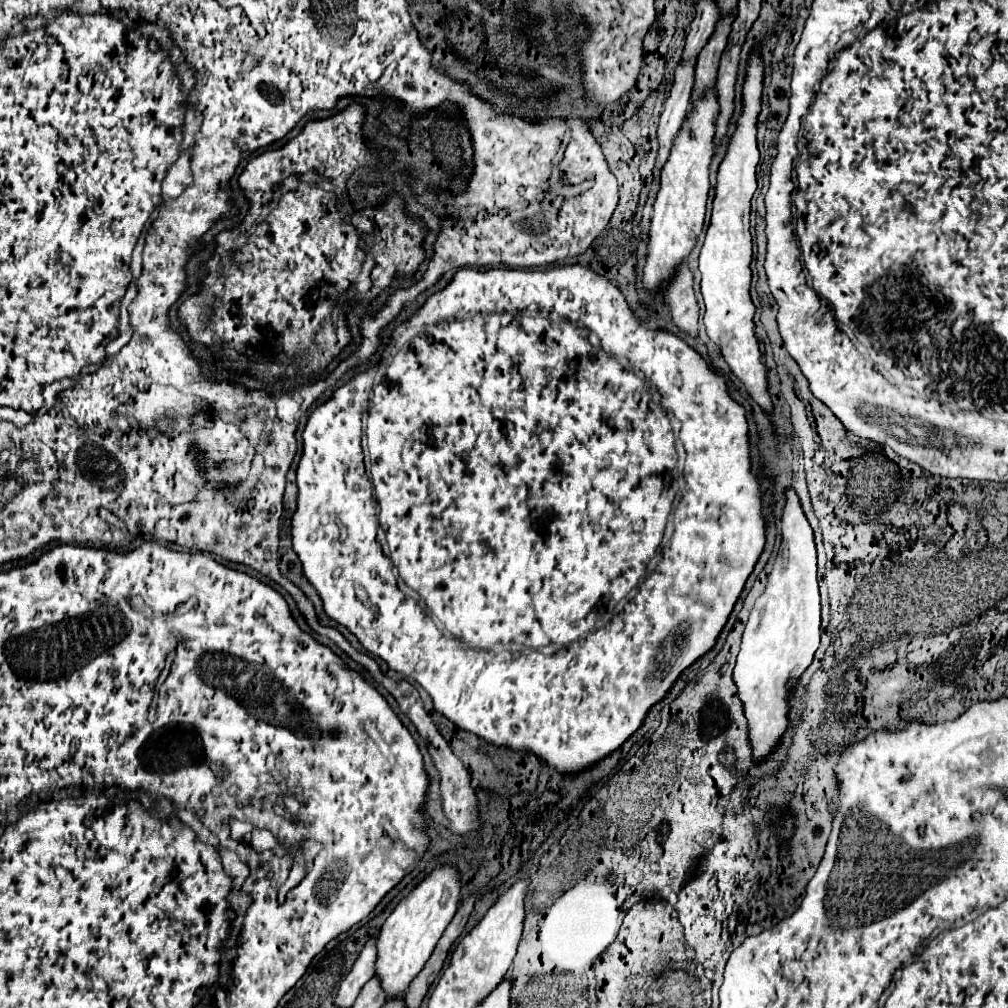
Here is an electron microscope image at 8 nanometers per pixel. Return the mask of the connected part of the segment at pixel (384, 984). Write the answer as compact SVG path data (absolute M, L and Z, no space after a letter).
M443 866L437 868L431 876L427 876L405 900L401 900L391 912L391 916L385 920L377 936L375 976L379 978L381 990L385 992L387 1000L403 996L411 980L423 970L437 940L441 938L447 924L457 912L459 896L461 884L457 872L451 866Z

